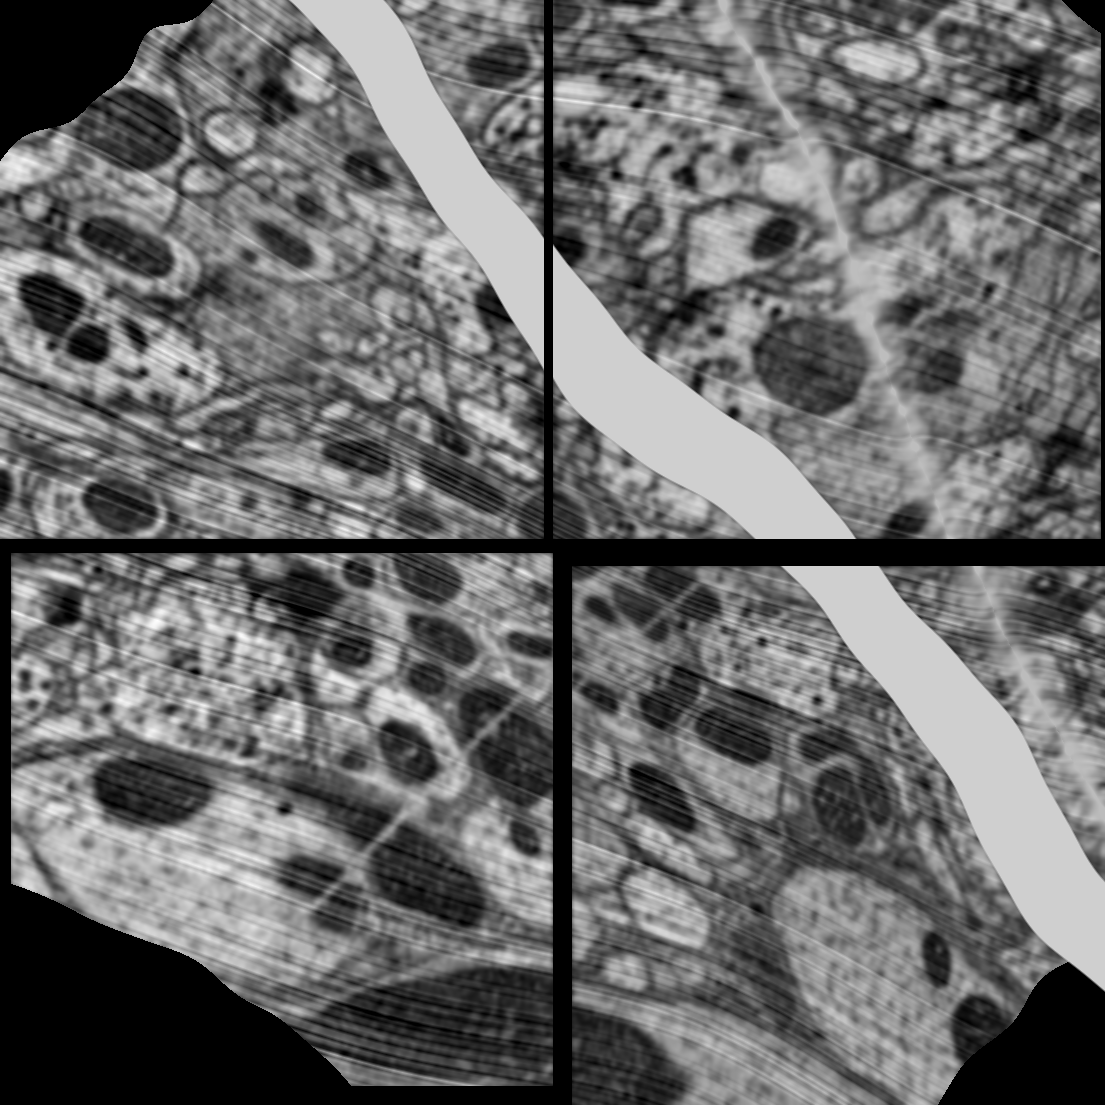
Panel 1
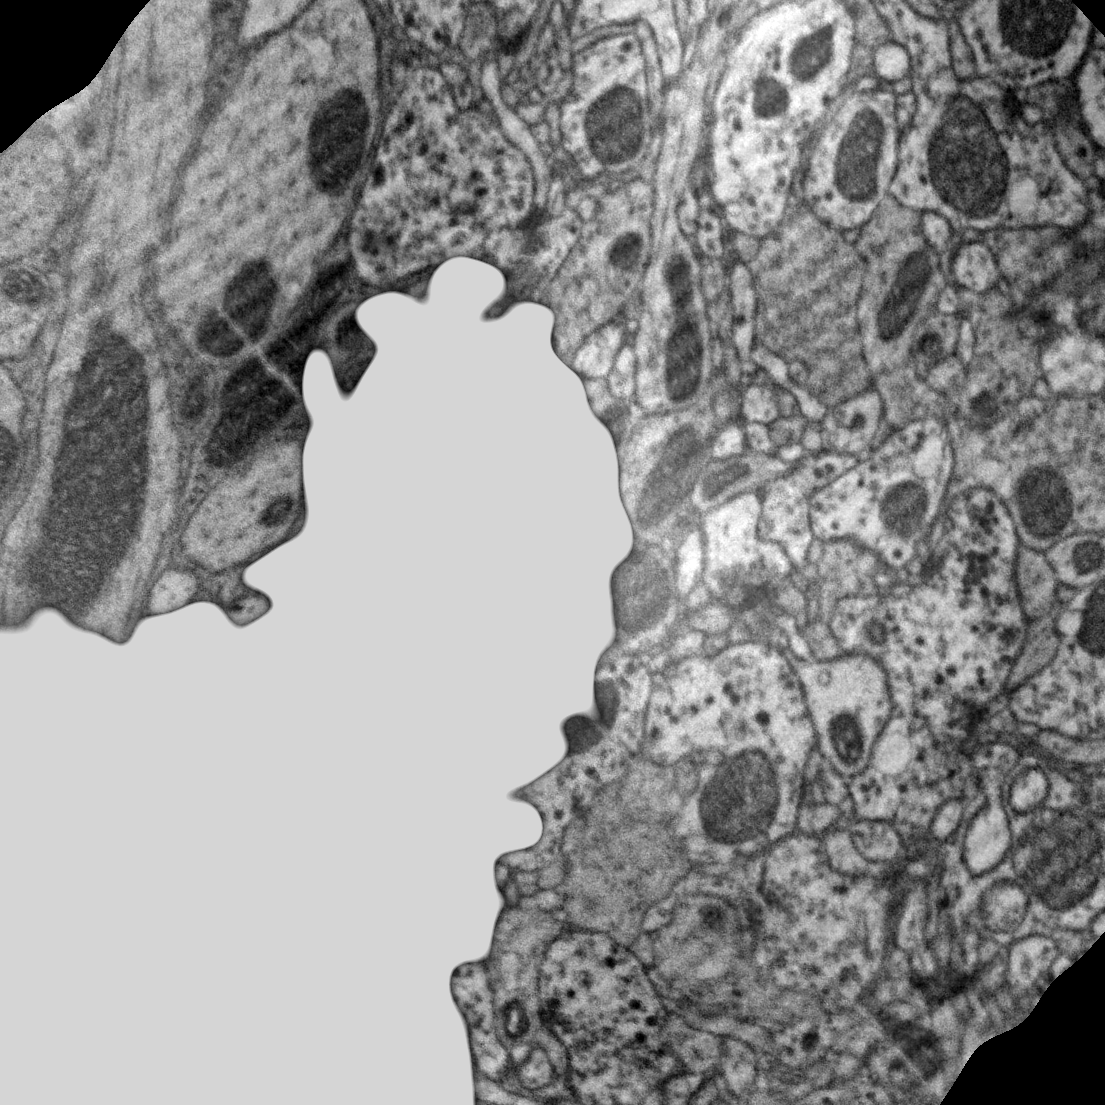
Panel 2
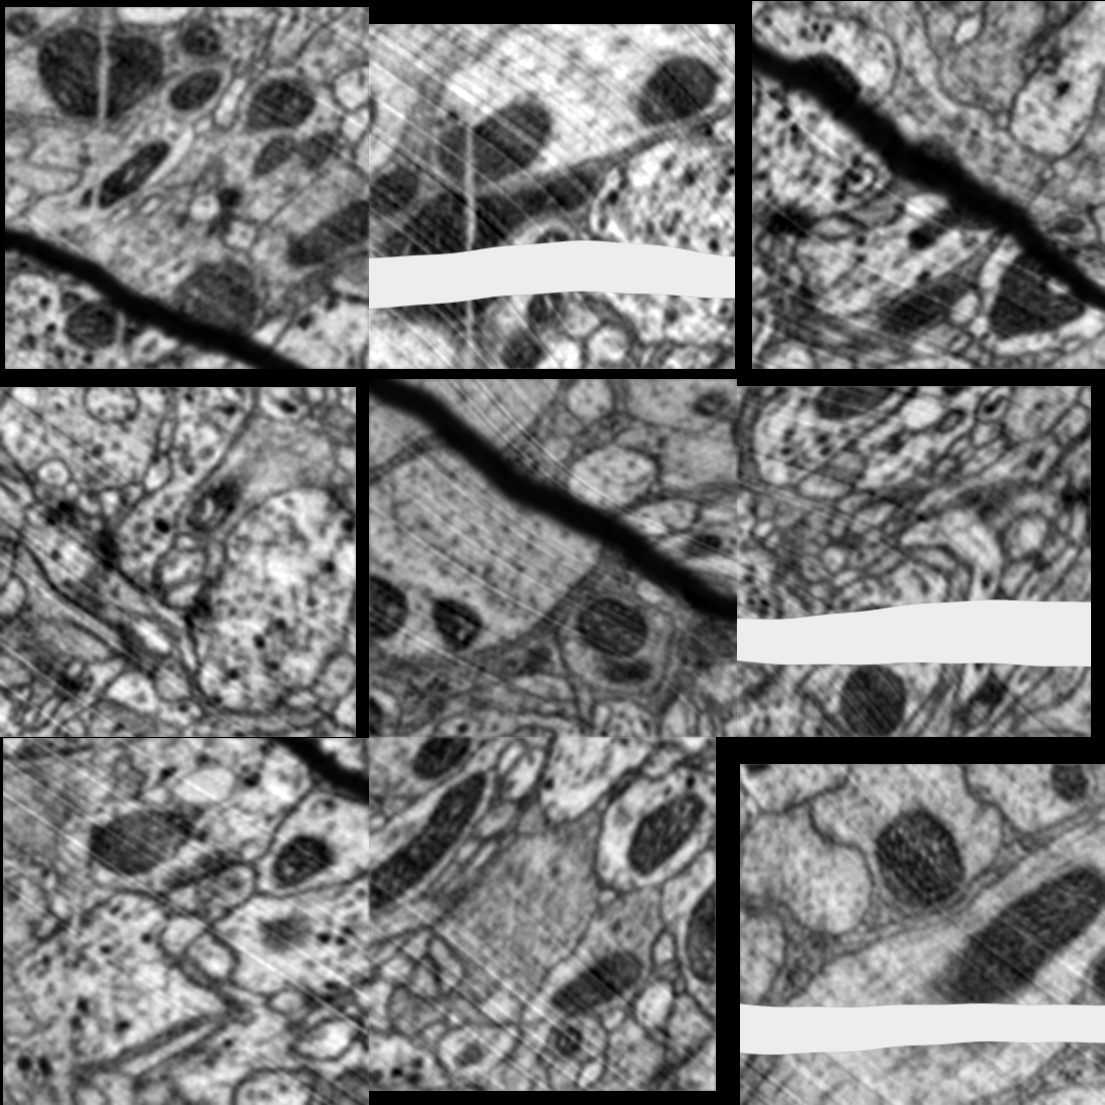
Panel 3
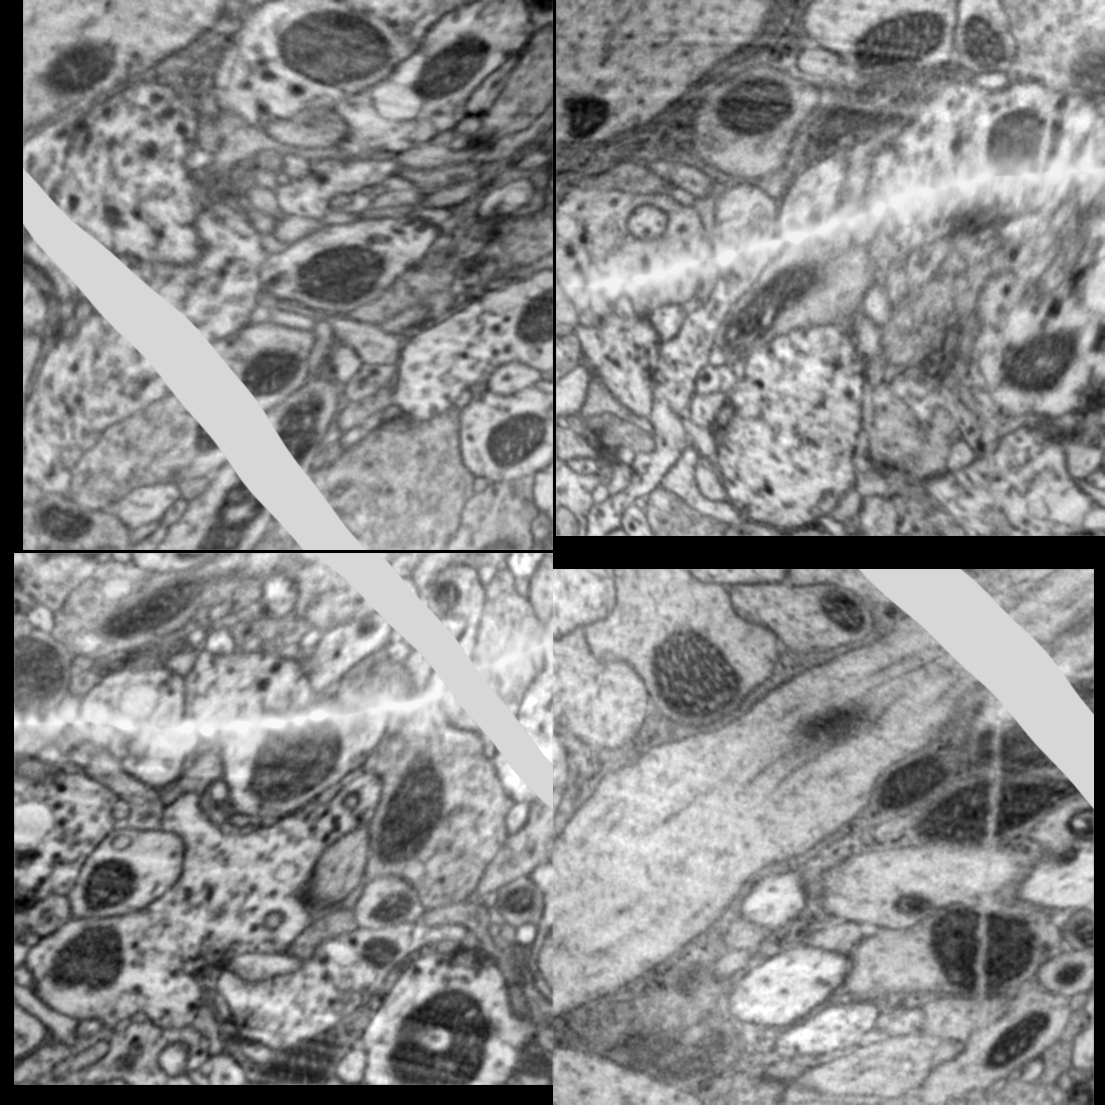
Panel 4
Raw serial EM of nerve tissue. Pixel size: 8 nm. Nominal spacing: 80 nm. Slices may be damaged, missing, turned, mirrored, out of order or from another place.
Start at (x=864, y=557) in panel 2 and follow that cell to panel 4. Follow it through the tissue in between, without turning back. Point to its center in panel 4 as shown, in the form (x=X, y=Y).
(x=206, y=768)

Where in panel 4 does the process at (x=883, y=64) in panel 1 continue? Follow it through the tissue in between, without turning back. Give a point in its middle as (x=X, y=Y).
(x=110, y=968)

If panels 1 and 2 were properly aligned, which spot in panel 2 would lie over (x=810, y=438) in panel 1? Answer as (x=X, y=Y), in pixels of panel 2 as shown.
(x=677, y=800)

